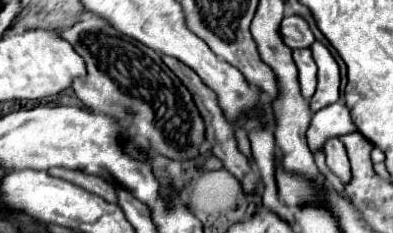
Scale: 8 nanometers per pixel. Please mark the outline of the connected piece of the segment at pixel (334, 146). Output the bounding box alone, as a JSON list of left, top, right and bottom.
[325,139,351,185]

